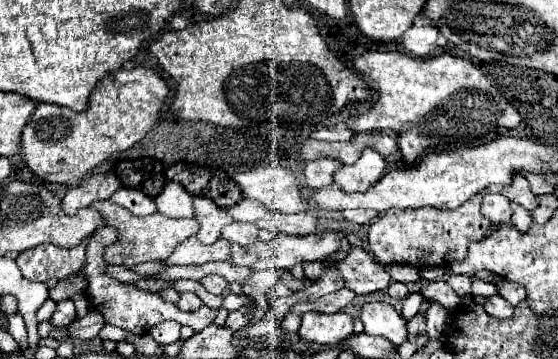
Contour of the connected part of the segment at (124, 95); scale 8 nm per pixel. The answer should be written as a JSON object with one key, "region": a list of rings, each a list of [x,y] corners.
{"region":[[[135,66],[135,68],[119,68],[113,70],[111,74],[105,74],[105,78],[93,88],[87,110],[83,112],[73,112],[71,108],[63,108],[57,104],[37,104],[21,134],[21,142],[19,142],[21,158],[41,180],[75,186],[85,178],[87,172],[91,172],[113,152],[123,152],[131,148],[153,128],[167,92],[169,86],[157,72],[143,66]]]}

